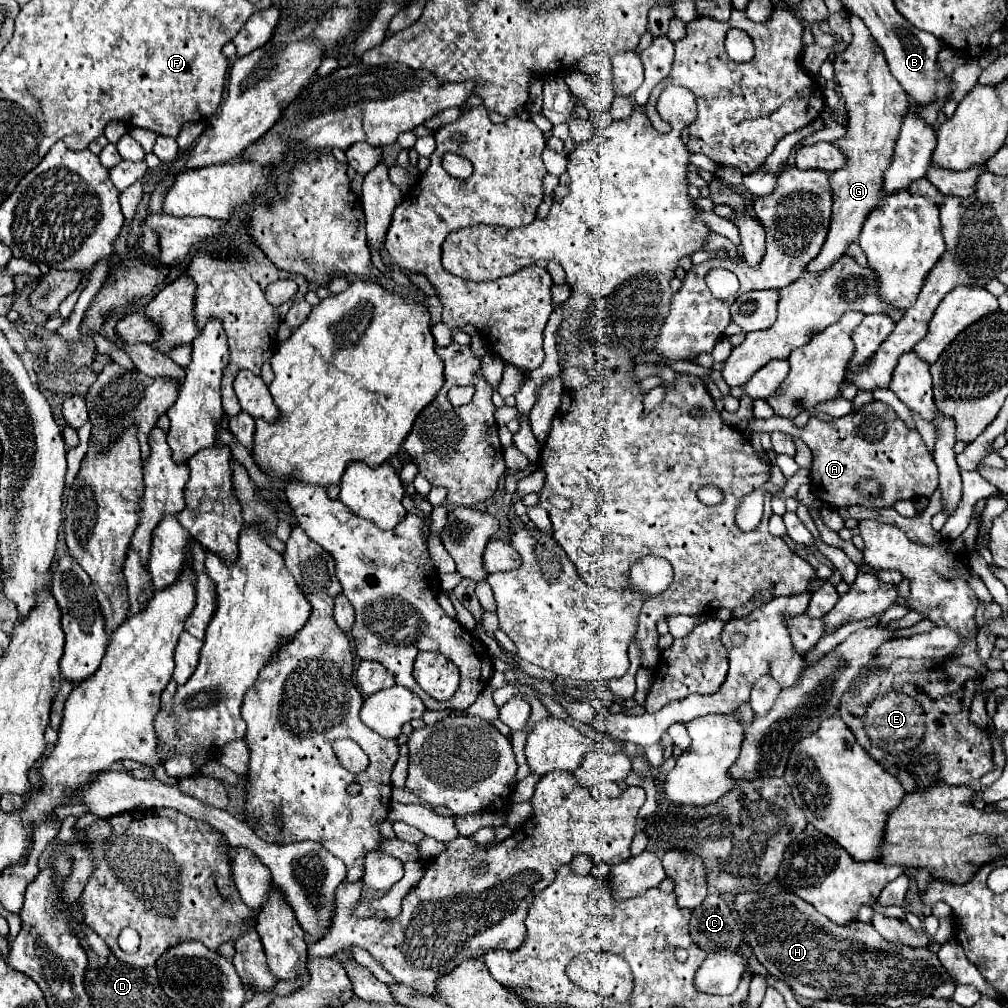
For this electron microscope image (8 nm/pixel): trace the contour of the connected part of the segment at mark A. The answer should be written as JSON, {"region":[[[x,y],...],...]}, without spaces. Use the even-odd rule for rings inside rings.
{"region":[[[871,401],[859,411],[853,411],[841,419],[823,421],[811,417],[805,427],[797,427],[791,419],[775,415],[765,421],[751,419],[749,429],[753,433],[783,431],[807,443],[813,451],[811,491],[831,507],[893,507],[893,503],[899,499],[931,497],[937,489],[937,467],[933,457],[925,449],[921,435],[907,429],[895,415],[895,411],[881,401]],[[863,479],[877,481],[881,487],[879,493],[863,495],[857,487]]]}

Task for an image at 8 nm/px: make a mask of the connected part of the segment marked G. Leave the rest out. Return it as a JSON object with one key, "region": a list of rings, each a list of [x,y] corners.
{"region":[[[856,15],[849,17],[853,41],[845,53],[835,57],[835,79],[839,91],[845,99],[849,111],[849,123],[845,137],[835,141],[835,147],[843,149],[847,165],[831,173],[831,195],[833,195],[833,213],[829,233],[821,253],[807,265],[809,273],[823,273],[837,259],[841,259],[847,247],[859,237],[865,217],[879,203],[879,189],[883,189],[883,169],[891,161],[891,149],[895,147],[895,137],[899,135],[899,125],[909,109],[909,97],[891,75],[889,65],[877,41],[871,37],[869,29]]]}

